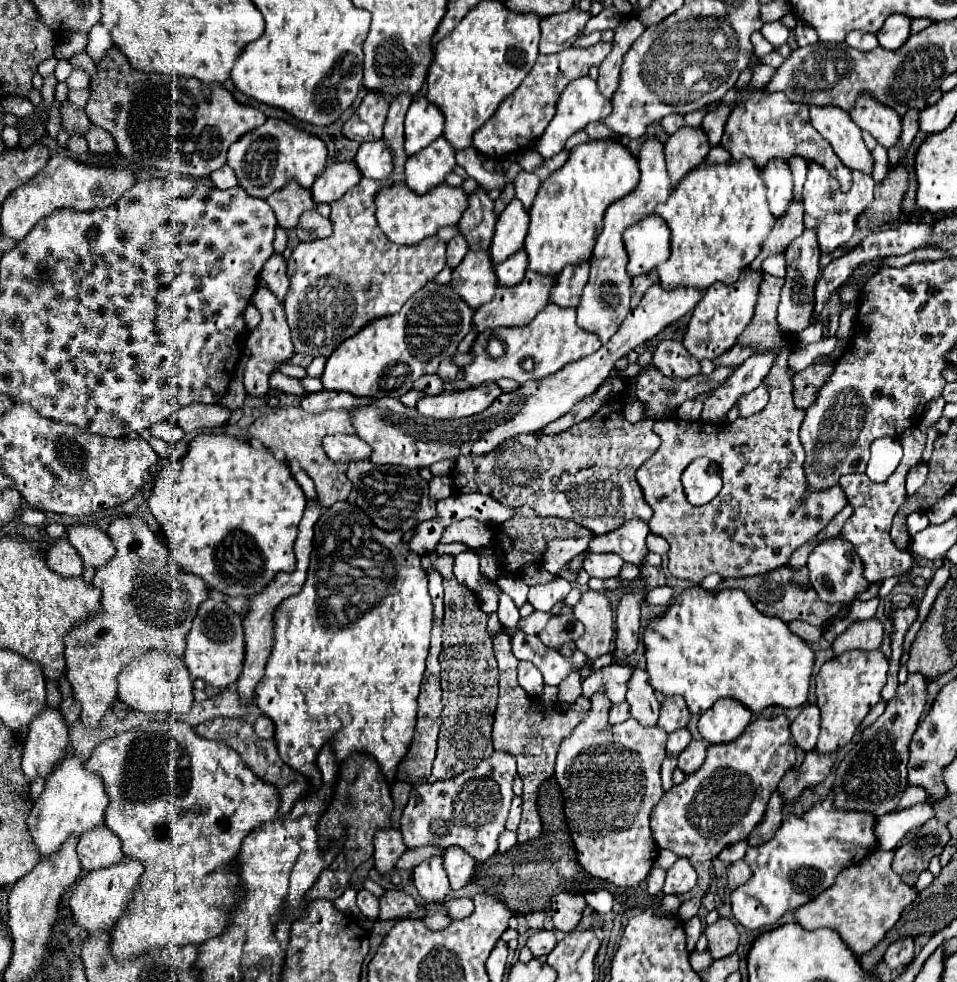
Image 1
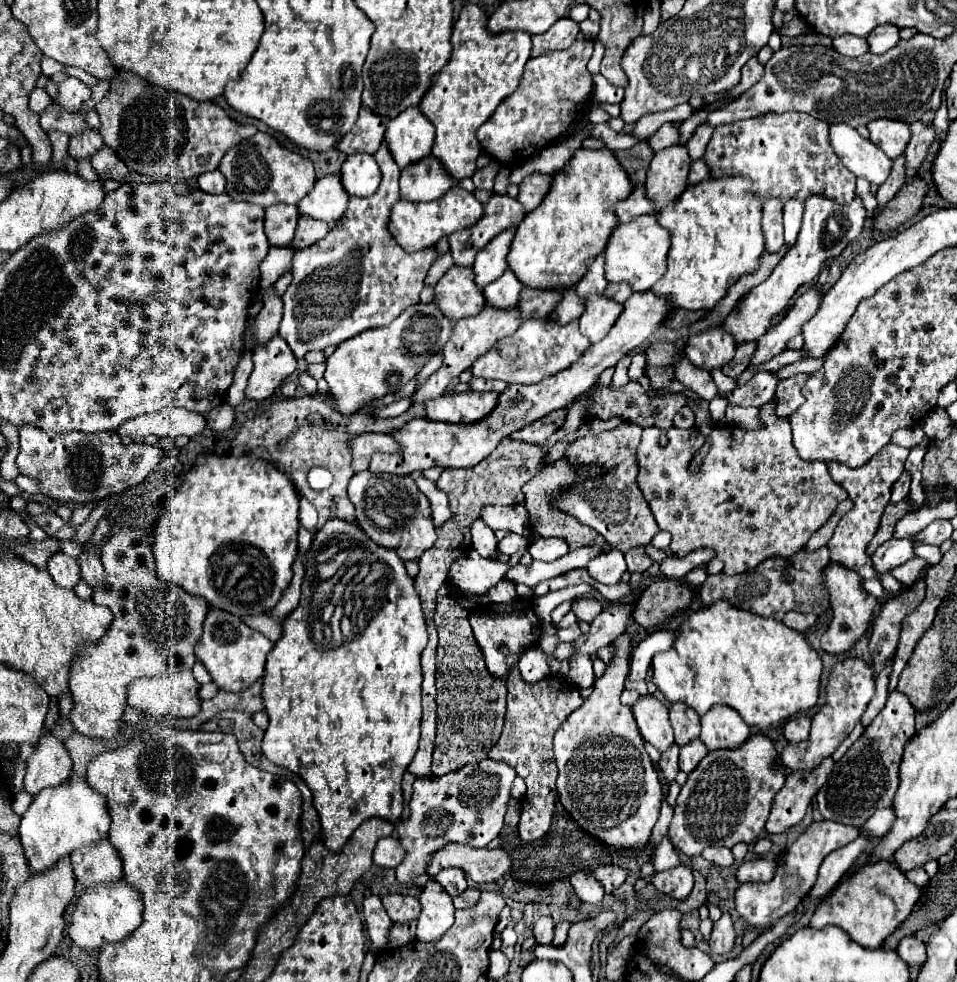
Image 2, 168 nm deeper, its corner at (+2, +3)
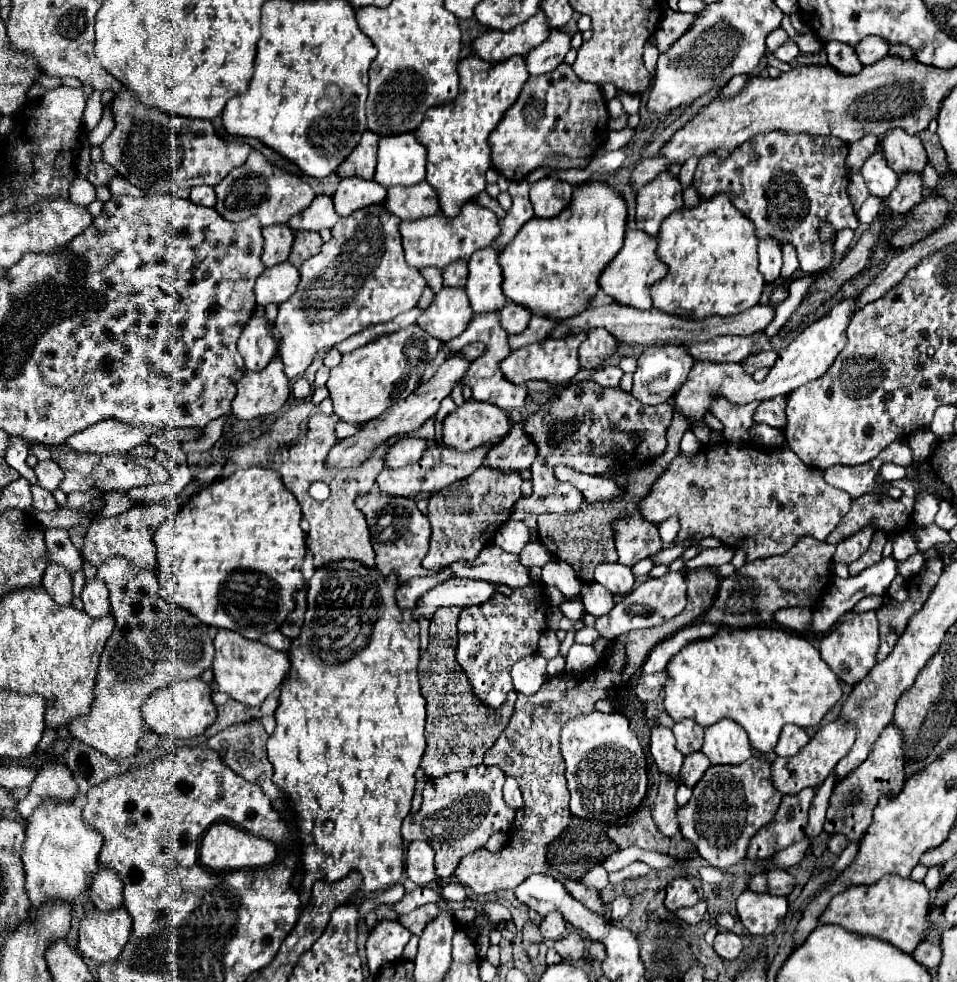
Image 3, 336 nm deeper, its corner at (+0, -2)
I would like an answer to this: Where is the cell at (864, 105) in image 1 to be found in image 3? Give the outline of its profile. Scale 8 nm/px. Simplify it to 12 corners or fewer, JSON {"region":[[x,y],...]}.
{"region":[[894,128],[880,150],[896,174],[922,172],[922,140]]}

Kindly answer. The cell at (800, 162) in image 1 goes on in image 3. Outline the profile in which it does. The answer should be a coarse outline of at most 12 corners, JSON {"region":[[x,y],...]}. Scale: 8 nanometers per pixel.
{"region":[[784,244],[782,280],[790,280],[798,270],[794,244]]}

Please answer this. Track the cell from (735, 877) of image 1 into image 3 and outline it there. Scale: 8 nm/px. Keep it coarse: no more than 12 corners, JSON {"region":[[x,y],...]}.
{"region":[[768,870],[768,892],[788,896],[796,886],[786,870]]}

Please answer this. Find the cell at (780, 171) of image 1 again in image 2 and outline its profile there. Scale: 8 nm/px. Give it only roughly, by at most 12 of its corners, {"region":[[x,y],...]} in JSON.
{"region":[[780,199],[764,201],[762,231],[766,251],[784,245]]}

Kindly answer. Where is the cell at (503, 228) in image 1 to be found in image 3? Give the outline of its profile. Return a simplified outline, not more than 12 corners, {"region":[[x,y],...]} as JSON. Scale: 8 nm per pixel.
{"region":[[498,250],[470,256],[466,292],[474,314],[500,310]]}

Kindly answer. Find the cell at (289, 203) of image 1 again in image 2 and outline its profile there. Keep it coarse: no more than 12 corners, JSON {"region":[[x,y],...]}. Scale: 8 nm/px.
{"region":[[296,205],[268,207],[264,231],[274,247],[288,247],[298,221]]}

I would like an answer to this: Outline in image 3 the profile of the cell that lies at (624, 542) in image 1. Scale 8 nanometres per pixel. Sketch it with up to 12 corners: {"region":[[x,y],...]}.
{"region":[[454,578],[426,592],[414,618],[432,618],[440,606],[474,606],[500,584]]}

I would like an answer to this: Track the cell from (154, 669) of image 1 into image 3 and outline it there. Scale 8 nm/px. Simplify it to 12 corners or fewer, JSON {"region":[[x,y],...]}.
{"region":[[200,678],[156,690],[142,718],[156,734],[194,738],[214,722]]}

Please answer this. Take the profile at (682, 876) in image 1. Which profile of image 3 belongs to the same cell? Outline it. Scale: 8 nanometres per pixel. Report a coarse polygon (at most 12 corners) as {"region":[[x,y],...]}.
{"region":[[674,878],[666,886],[666,908],[676,912],[698,902],[688,878]]}

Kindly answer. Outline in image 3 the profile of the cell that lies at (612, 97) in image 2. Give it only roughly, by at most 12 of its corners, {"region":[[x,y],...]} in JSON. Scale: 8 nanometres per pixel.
{"region":[[618,92],[628,114],[636,114],[641,105],[639,96]]}

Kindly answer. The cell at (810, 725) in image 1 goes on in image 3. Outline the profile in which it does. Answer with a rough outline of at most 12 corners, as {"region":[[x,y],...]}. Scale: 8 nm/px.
{"region":[[804,728],[782,730],[774,752],[794,756],[810,740]]}

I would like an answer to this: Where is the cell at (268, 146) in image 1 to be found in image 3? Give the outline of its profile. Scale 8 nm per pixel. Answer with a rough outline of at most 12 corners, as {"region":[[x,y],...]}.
{"region":[[252,150],[214,190],[232,222],[288,222],[316,196]]}

